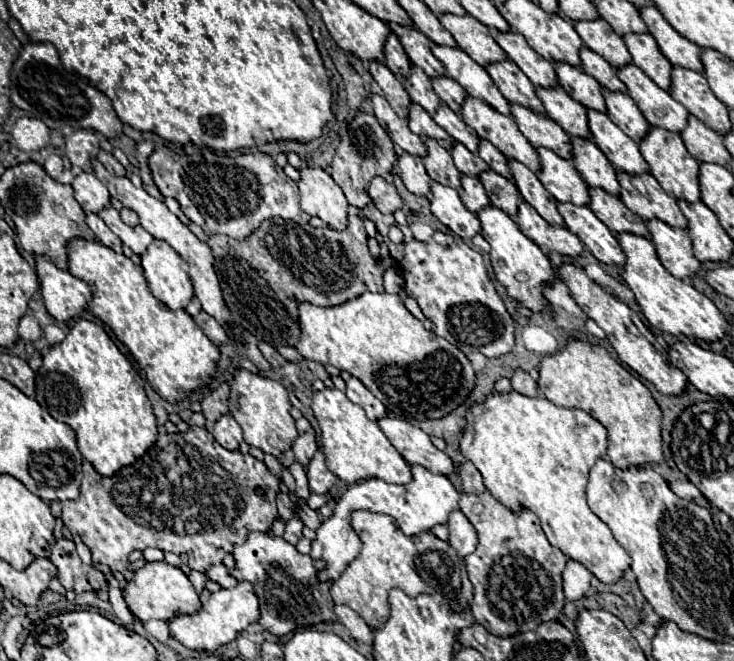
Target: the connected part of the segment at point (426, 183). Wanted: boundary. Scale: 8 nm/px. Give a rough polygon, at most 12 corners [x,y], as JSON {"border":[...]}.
{"border":[[399,156],[401,180],[409,192],[429,196],[431,178],[423,160]]}

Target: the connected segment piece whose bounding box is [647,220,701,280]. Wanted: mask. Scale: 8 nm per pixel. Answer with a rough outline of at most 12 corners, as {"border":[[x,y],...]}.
{"border":[[649,220],[659,260],[693,278],[701,262],[687,230]]}

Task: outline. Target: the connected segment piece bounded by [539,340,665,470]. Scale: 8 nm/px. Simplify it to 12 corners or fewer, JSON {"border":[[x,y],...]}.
{"border":[[571,340],[539,392],[609,432],[609,458],[663,464],[662,412],[611,354]]}

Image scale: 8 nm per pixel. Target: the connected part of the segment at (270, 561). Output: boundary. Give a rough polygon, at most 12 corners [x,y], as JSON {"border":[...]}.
{"border":[[267,532],[235,546],[259,624],[285,636],[337,622],[325,560]]}

